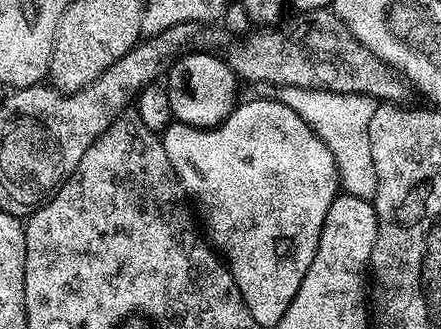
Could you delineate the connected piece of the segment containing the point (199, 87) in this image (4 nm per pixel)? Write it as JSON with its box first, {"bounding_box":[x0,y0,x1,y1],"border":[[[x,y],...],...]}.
{"bounding_box":[164,53,236,127],"border":[[[197,53],[175,59],[164,79],[174,119],[193,127],[217,127],[229,117],[236,106],[234,83],[236,84],[235,73],[228,69],[228,65],[224,65],[224,61]]]}

